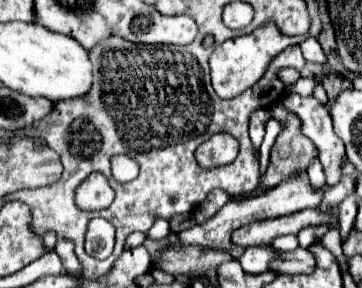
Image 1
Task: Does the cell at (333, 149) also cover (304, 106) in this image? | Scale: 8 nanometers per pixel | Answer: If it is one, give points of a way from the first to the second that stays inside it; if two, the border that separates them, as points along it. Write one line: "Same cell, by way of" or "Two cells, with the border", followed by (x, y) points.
Same cell, by way of (313, 130)

